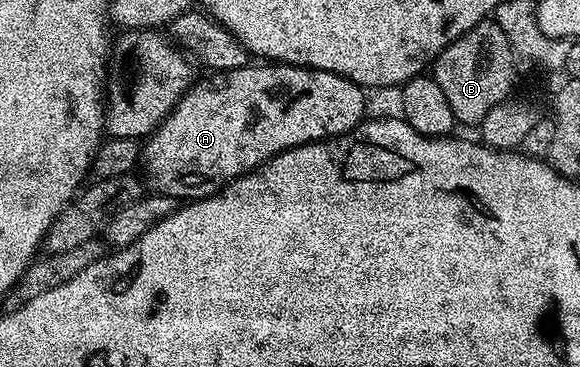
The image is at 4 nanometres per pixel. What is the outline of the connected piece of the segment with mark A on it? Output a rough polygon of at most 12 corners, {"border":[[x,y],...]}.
{"border":[[299,65],[196,80],[146,138],[156,193],[212,197],[364,120],[364,90]]}

